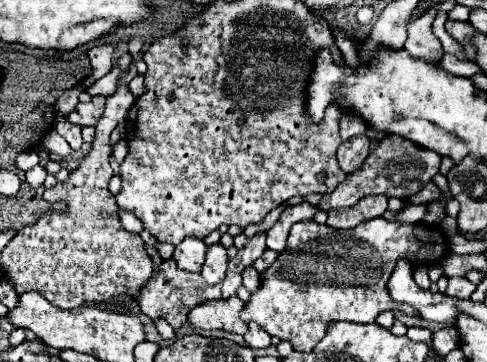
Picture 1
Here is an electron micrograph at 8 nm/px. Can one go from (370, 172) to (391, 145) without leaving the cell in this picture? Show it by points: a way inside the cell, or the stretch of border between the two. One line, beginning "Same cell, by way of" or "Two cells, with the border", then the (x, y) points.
Same cell, by way of (383, 160)

